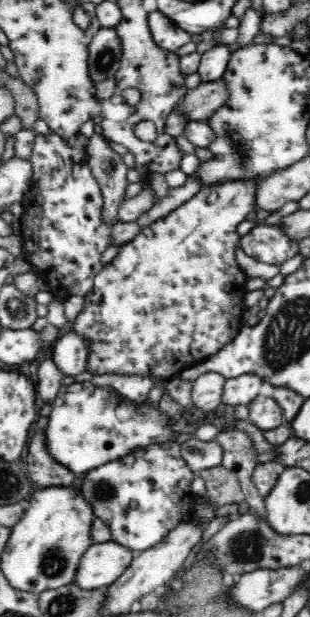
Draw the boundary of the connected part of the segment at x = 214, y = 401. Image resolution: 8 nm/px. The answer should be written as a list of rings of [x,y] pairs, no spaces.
[[[205,372],[194,381],[191,387],[191,399],[193,406],[209,412],[217,408],[221,404],[221,392],[223,392],[223,384],[226,378],[216,372]]]

